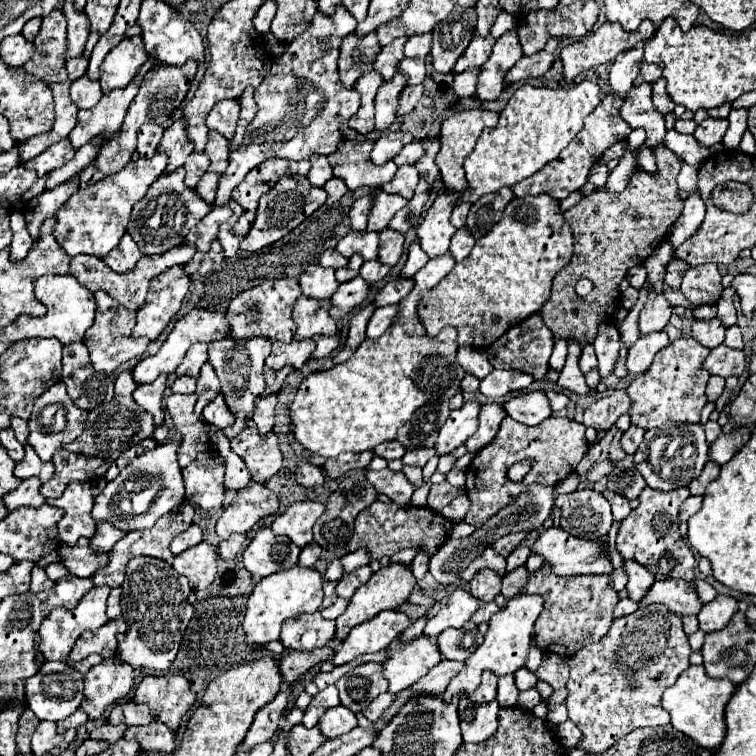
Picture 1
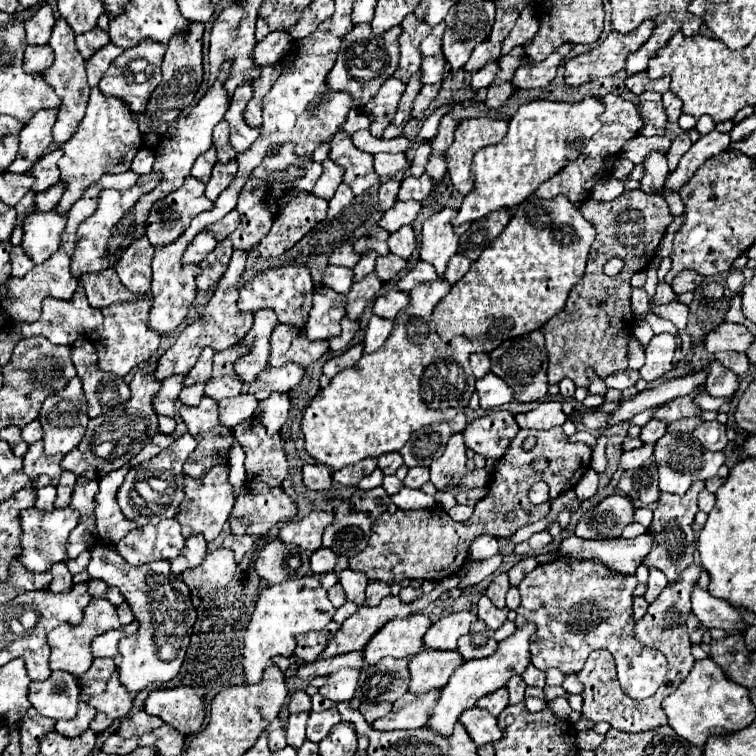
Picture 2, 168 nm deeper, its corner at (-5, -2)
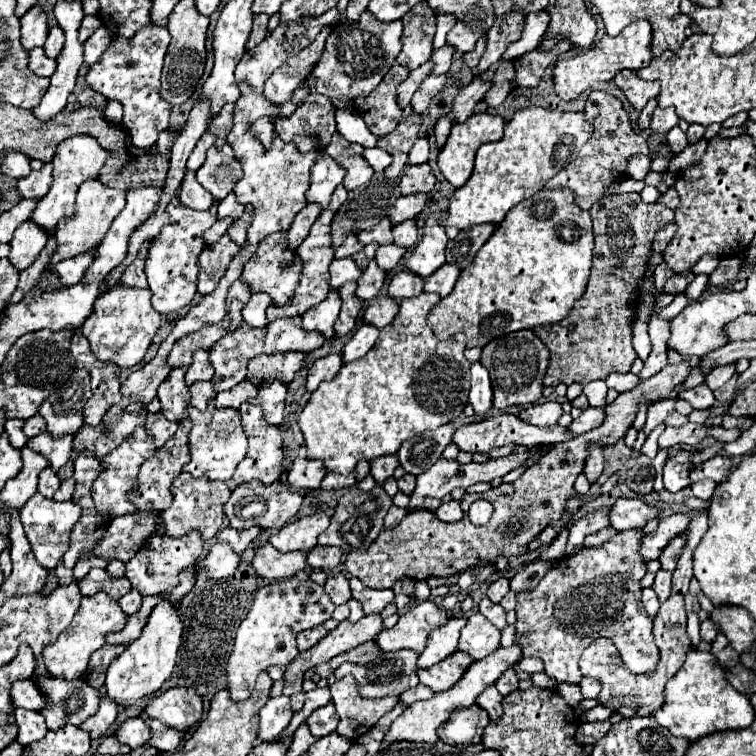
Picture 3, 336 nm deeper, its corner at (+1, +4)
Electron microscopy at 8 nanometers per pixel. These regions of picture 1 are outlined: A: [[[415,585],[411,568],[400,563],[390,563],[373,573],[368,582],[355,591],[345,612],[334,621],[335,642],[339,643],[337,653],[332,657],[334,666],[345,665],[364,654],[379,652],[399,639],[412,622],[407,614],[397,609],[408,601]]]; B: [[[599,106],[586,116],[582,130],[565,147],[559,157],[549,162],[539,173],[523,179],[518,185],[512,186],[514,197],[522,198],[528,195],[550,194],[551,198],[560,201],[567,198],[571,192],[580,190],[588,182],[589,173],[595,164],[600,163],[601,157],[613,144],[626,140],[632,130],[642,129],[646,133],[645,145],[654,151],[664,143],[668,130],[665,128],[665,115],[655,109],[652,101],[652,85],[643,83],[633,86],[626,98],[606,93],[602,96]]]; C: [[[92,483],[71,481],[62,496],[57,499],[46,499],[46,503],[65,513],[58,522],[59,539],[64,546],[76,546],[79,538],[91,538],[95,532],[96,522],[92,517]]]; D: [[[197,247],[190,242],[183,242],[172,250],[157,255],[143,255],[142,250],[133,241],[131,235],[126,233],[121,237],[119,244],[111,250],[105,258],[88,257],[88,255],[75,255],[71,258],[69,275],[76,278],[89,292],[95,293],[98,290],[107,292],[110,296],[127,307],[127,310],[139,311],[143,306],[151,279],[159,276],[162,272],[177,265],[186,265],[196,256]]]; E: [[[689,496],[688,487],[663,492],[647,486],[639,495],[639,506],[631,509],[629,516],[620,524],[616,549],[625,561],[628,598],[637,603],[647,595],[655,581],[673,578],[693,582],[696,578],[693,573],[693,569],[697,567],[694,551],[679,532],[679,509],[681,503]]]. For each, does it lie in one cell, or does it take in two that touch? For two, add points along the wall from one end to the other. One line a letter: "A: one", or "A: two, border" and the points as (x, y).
A: two, border (396, 610), (386, 609), (369, 620), (359, 623), (338, 642)
B: two, border (624, 98), (619, 109), (620, 117), (632, 129)
C: one
D: two, border (143, 255), (134, 267), (125, 273), (114, 271), (101, 259)
E: two, border (625, 561), (633, 560), (644, 565), (656, 580)

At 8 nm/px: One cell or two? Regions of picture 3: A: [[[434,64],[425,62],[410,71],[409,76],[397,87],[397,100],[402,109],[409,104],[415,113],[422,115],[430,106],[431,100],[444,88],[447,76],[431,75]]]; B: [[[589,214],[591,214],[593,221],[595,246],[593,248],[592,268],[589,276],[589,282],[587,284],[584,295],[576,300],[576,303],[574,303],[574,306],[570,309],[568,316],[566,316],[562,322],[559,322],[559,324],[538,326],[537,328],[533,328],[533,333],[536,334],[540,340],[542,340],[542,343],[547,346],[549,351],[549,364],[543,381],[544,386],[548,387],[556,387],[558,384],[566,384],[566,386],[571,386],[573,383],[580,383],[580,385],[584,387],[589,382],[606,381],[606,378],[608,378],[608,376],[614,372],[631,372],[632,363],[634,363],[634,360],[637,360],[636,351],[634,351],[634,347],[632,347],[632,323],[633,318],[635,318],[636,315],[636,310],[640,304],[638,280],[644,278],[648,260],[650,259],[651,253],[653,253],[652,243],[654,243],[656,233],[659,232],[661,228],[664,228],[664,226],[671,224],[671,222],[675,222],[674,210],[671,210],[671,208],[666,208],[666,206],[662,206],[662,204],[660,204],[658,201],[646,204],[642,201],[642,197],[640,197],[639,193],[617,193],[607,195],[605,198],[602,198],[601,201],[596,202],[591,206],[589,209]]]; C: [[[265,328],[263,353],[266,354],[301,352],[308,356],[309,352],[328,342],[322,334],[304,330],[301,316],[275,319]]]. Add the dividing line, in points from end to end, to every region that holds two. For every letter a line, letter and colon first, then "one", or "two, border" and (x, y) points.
A: two, border (431, 75), (418, 86), (410, 99), (410, 103)
B: one
C: one

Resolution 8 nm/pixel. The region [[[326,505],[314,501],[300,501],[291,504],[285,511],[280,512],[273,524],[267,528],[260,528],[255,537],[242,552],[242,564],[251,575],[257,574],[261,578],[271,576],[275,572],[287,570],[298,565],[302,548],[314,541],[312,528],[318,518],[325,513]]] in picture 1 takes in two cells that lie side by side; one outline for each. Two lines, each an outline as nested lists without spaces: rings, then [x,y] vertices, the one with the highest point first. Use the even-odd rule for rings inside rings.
[[[295,502],[276,516],[271,530],[277,535],[289,537],[291,542],[302,549],[314,541],[312,528],[325,509],[326,505],[320,502]]]
[[[271,527],[260,528],[248,545],[242,552],[242,564],[251,575],[261,578],[298,565],[302,550],[289,537],[275,534]]]

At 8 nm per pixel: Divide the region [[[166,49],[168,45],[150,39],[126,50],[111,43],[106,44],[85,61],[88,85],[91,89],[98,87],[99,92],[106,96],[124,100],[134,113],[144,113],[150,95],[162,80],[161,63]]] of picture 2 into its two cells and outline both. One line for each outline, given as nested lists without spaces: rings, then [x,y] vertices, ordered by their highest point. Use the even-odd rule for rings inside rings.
[[[150,39],[143,40],[135,47],[127,48],[110,63],[108,71],[100,79],[99,92],[124,100],[134,113],[144,113],[150,95],[162,80],[161,63],[166,49],[168,45],[153,42]]]
[[[109,43],[96,51],[90,60],[85,61],[87,82],[91,89],[98,87],[100,79],[102,79],[108,71],[110,63],[123,52],[124,50],[122,50],[122,48]]]

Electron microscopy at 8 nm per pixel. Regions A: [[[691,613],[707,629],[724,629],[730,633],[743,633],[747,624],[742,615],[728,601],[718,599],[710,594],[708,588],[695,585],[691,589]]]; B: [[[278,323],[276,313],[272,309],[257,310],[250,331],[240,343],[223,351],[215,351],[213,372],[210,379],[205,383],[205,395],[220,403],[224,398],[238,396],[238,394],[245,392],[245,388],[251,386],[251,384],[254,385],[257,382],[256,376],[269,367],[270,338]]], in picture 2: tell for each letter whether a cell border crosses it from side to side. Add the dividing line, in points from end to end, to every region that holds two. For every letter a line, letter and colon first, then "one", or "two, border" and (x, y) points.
A: one
B: two, border (238, 344), (248, 349), (232, 365), (233, 371), (244, 389)

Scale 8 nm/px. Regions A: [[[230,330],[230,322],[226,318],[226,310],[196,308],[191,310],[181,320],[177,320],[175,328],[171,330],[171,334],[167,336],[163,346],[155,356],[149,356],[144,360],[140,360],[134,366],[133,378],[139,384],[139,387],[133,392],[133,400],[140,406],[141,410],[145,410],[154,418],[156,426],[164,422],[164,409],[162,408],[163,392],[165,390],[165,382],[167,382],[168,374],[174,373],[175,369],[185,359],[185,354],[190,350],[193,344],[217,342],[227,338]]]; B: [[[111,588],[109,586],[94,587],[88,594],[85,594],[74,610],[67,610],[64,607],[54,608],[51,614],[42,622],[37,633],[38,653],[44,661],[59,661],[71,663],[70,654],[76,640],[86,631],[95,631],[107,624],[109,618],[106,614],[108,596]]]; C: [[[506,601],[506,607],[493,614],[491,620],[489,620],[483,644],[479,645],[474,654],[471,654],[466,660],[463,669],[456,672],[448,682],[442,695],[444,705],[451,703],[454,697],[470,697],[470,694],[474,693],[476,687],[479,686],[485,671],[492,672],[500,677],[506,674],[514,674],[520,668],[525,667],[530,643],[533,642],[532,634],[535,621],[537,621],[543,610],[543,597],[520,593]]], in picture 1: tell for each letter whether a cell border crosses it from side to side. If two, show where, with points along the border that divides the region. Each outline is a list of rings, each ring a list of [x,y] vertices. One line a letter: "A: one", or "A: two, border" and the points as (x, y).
A: two, border (167, 374), (161, 372), (150, 382), (139, 385)
B: one
C: one

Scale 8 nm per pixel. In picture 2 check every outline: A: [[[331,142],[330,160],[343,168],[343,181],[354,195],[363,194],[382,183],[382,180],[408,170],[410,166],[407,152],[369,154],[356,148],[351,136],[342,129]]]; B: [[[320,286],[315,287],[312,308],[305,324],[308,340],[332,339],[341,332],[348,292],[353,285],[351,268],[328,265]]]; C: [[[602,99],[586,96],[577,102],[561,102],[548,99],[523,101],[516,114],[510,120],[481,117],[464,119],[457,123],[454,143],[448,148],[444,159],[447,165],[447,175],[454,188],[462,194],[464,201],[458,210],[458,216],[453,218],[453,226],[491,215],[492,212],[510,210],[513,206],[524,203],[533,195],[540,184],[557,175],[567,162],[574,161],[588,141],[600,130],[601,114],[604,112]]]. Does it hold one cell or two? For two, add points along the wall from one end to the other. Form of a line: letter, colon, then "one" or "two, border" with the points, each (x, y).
A: two, border (374, 155), (372, 161), (373, 170), (382, 179)
B: two, border (320, 286), (330, 287), (345, 295)
C: two, border (508, 120), (505, 134), (496, 143), (479, 149), (472, 157), (473, 186), (465, 197)

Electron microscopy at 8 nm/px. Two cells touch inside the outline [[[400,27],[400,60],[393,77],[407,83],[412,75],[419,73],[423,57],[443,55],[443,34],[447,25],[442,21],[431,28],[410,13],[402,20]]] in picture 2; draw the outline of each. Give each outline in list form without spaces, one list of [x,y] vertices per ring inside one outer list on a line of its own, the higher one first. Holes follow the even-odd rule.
[[[413,13],[407,14],[401,24],[399,36],[400,60],[393,77],[407,83],[412,75],[419,73],[422,63],[420,44],[432,28]]]
[[[443,21],[432,28],[430,34],[428,34],[420,44],[420,53],[422,53],[422,57],[443,55],[442,43],[446,28],[447,25]]]

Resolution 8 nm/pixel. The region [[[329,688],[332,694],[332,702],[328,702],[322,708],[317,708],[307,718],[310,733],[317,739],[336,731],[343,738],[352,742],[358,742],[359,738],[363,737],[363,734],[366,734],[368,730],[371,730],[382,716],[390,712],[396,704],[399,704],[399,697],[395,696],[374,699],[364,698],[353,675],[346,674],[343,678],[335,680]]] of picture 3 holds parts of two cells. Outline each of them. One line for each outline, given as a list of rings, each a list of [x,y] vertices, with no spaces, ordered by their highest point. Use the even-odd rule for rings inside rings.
[[[346,674],[329,688],[339,717],[335,731],[352,742],[358,742],[382,716],[399,704],[399,697],[395,696],[364,698],[353,675]]]
[[[328,702],[326,706],[317,708],[309,718],[307,718],[307,725],[310,733],[317,739],[334,732],[339,724],[338,713],[334,702]]]

